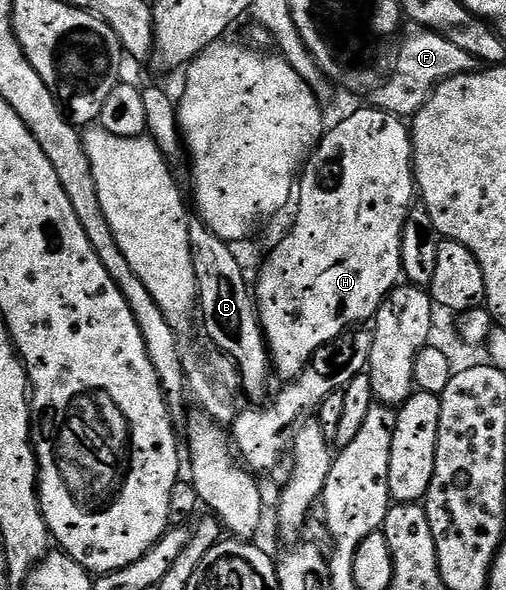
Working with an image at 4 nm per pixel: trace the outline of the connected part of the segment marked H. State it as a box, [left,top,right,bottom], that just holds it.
[256,105,416,381]

